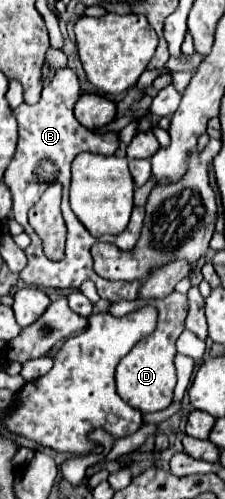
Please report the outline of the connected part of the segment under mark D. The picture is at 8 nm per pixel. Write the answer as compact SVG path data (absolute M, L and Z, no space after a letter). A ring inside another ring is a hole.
M173 291L171 295L163 297L163 299L147 299L141 301L117 301L111 303L109 313L121 317L125 313L131 313L135 309L141 307L141 303L151 303L159 309L159 321L157 321L157 329L143 341L137 343L117 365L117 393L123 401L127 401L131 407L139 409L141 413L149 413L149 411L163 411L173 403L173 389L175 389L175 367L173 367L173 357L175 357L175 341L181 335L181 331L185 329L185 317L187 317L187 295L179 295L177 291Z

